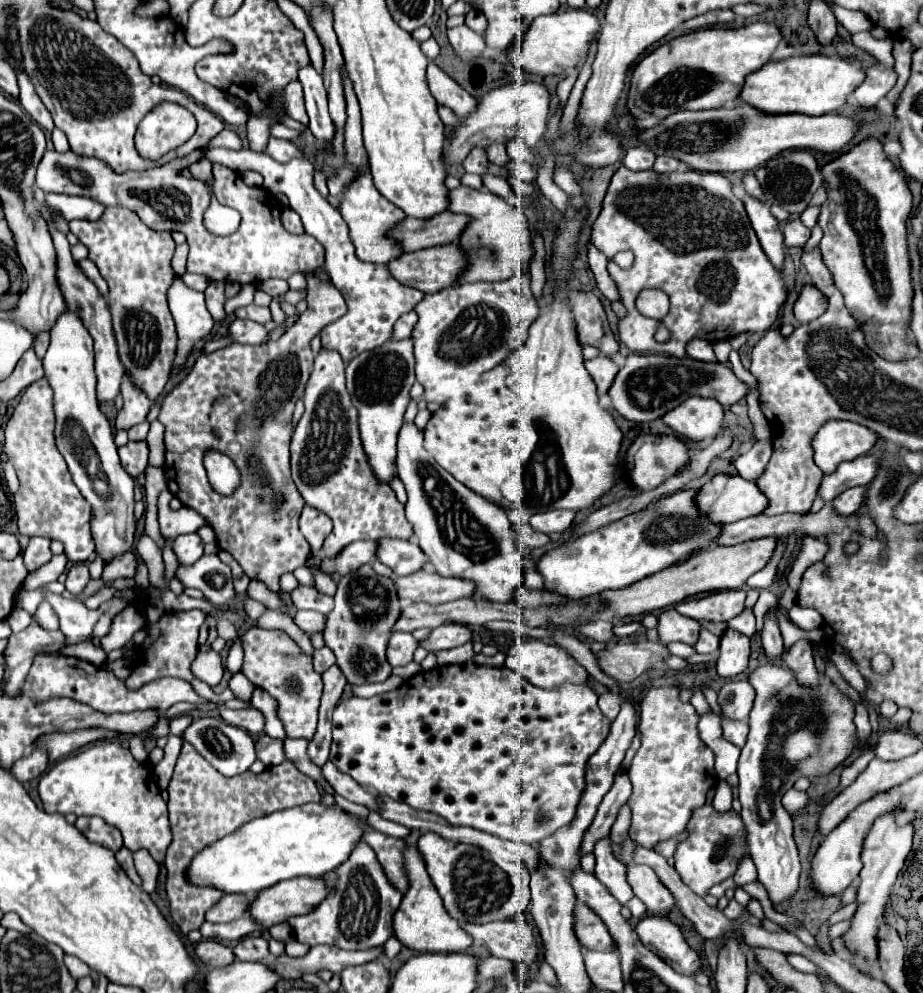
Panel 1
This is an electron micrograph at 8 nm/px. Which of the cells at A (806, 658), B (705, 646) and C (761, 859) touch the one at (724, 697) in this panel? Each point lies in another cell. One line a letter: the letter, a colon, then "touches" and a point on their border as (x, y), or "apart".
A: apart
B: apart
C: touches (754, 699)

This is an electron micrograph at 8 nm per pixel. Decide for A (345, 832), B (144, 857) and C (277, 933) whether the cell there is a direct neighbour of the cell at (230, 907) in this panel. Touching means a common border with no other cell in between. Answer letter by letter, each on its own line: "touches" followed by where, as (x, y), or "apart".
A: touches (241, 893)
B: apart
C: apart

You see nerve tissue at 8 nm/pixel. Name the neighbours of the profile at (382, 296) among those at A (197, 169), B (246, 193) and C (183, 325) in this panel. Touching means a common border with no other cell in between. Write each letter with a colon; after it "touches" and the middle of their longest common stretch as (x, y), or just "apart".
A: touches (206, 157)
B: touches (321, 245)
C: apart

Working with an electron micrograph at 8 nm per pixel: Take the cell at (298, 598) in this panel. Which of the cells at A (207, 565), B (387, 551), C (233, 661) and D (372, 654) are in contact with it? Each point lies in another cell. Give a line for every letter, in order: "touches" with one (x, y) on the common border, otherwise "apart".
A: apart
B: apart
C: apart
D: touches (333, 606)

